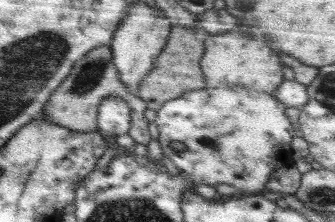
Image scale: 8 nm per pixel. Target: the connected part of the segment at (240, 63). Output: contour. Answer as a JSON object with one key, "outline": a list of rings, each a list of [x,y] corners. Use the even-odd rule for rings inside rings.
{"outline":[[[233,31],[233,33],[219,33],[215,37],[205,38],[205,53],[201,58],[201,71],[205,79],[205,87],[245,87],[245,89],[255,89],[255,91],[265,91],[271,93],[277,89],[277,85],[283,83],[281,63],[279,57],[275,55],[273,47],[269,41],[263,39],[263,35],[253,31],[253,37],[247,37],[243,31]]]}

